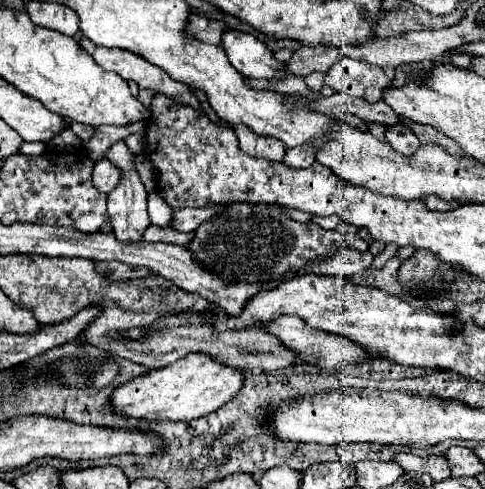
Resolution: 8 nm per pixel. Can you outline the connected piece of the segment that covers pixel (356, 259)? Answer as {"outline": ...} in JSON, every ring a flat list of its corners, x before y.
{"outline":[[341,248,333,258,327,258,325,262,319,262,317,266,309,266,309,272,315,274,339,274,339,276,351,276,353,272,359,272,361,268,369,266,373,262,373,254,365,252,359,254,351,248]]}

